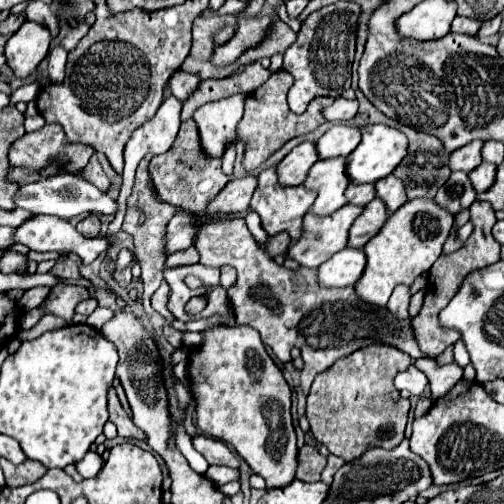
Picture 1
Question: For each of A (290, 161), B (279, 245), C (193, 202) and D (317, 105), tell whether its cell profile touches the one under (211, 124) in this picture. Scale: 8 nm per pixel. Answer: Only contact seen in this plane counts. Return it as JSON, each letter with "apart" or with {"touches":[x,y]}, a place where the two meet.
{"A":"apart","B":"apart","C":{"touches":[199,143]},"D":{"touches":[241,118]}}

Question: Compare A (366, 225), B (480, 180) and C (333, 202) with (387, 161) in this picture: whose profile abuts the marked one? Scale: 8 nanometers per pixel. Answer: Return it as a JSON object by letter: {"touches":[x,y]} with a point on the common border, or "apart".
{"A":"apart","B":"apart","C":{"touches":[346,170]}}

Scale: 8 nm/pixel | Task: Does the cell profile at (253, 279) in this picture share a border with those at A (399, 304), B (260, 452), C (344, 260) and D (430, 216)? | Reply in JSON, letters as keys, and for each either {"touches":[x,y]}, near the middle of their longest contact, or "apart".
{"A":{"touches":[395,315]},"B":{"touches":[253,330]},"C":{"touches":[330,286]},"D":{"touches":[364,300]}}

